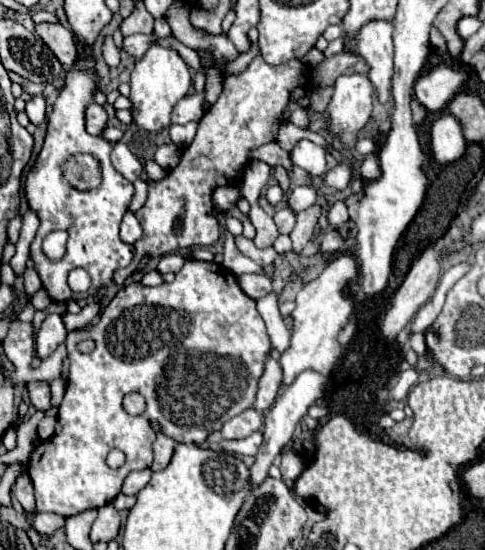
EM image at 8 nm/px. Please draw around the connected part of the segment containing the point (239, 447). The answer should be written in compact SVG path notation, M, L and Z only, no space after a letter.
M256 431L256 433L252 433L250 437L240 439L240 441L226 441L226 439L224 439L220 445L222 445L226 451L230 451L230 453L256 455L260 443L262 443L262 431Z

